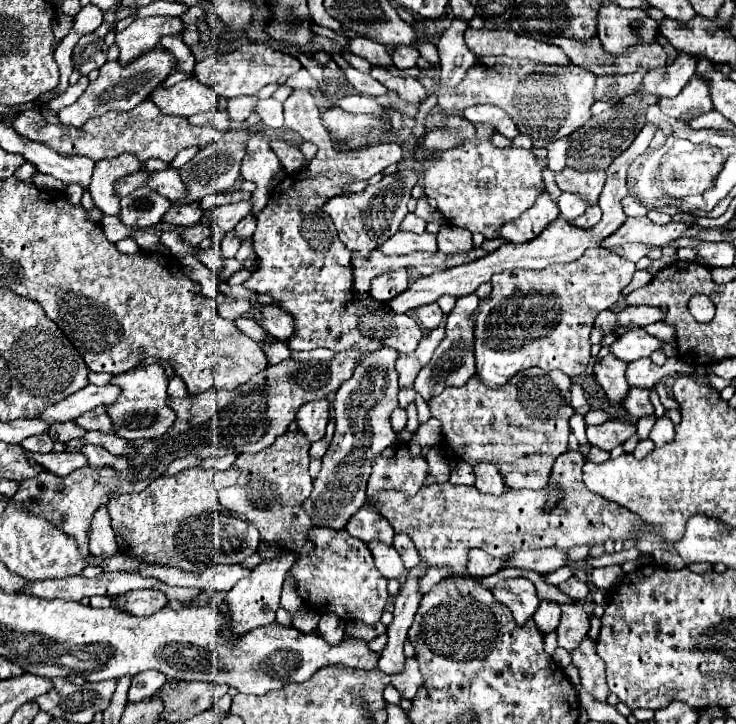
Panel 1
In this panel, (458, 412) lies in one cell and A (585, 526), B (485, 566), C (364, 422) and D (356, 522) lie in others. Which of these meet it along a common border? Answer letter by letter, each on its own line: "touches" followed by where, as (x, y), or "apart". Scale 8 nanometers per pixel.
A: touches (526, 488)
B: apart
C: apart
D: apart

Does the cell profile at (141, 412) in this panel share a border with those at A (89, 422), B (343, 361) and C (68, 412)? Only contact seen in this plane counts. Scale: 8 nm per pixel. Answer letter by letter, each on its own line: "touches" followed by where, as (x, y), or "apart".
A: touches (109, 419)
B: touches (170, 426)
C: touches (118, 396)

